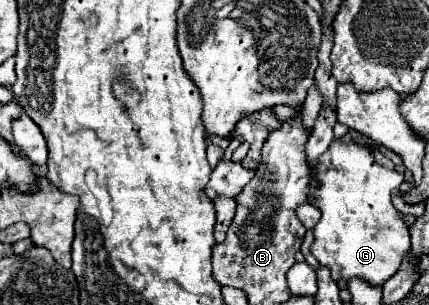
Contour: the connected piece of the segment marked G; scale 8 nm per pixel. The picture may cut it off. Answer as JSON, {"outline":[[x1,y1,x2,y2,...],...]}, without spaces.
{"outline":[[333,139,331,147,317,159,313,177,319,181,319,187,311,199,311,203,321,211,321,219,313,229,315,241,311,245,313,257,331,269,331,275,335,281,339,279,365,279,373,285,383,285,389,277,397,273,397,267,401,265,403,257,407,255,411,241,409,241,409,227,399,217,397,209,393,207,391,199,395,189,403,183,403,173,385,169,379,165,371,151,363,145,357,145,353,141,345,143,343,139]]}

